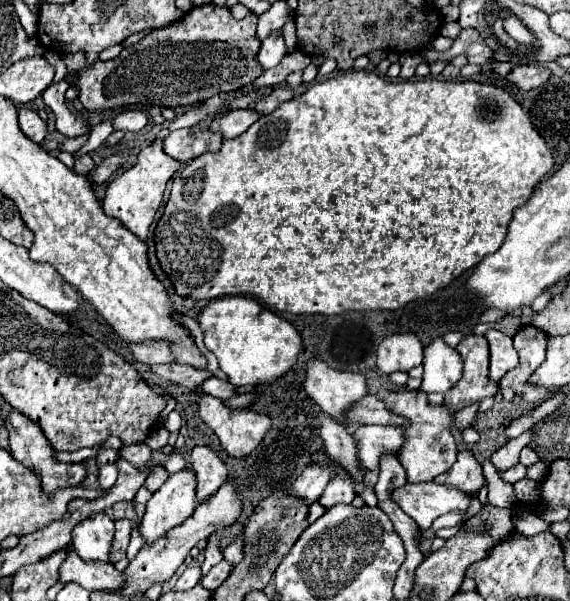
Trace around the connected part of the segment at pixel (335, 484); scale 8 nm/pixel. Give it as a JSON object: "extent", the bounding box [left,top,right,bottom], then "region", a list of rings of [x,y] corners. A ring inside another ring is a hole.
{"extent":[318,473,356,507],"region":[[[344,473],[344,475],[338,475],[338,479],[330,481],[328,487],[324,489],[324,493],[320,495],[318,503],[322,507],[332,507],[332,505],[338,505],[338,503],[344,503],[344,505],[350,505],[352,499],[356,497],[354,493],[354,485],[352,485],[352,479]]]}

